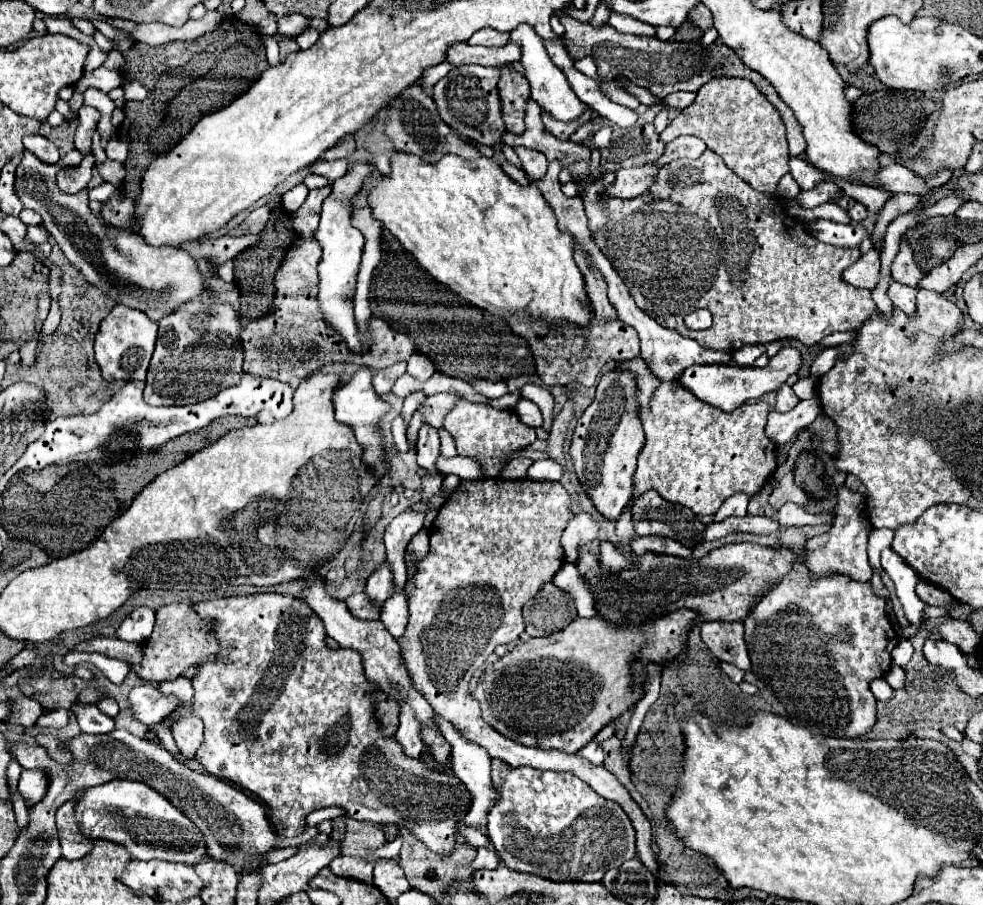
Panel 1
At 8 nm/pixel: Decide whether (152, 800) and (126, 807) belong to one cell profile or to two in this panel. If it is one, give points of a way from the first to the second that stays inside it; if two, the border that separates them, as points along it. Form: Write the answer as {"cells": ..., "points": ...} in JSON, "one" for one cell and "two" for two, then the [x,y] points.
{"cells":"one","points":[[133,802]]}

